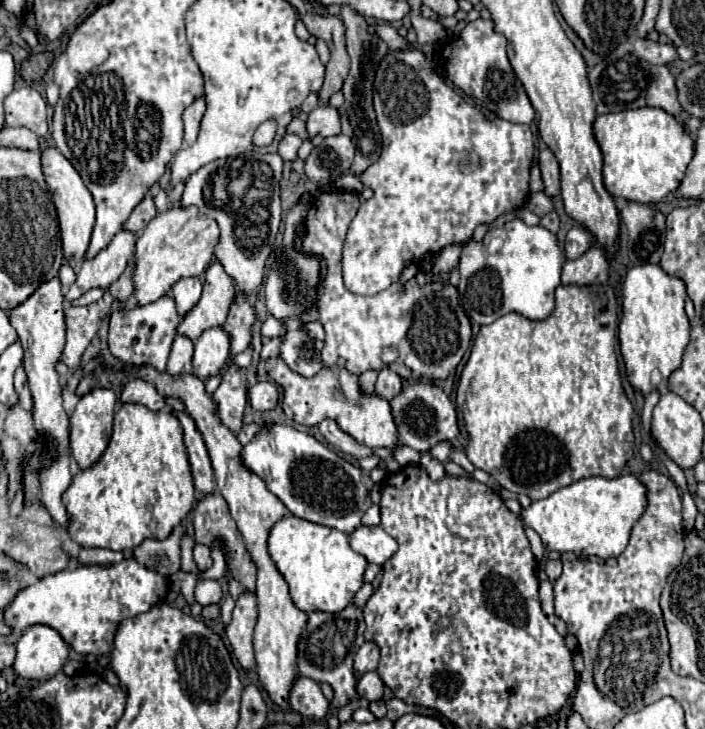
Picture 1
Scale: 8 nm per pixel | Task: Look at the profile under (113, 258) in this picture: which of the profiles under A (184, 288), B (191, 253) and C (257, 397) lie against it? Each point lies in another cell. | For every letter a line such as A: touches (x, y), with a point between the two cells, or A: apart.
A: apart
B: touches (134, 248)
C: apart

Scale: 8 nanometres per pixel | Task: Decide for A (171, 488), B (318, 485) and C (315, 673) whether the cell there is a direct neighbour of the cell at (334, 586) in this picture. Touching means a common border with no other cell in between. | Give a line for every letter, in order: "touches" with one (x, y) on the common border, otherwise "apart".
A: apart
B: touches (318, 523)
C: touches (329, 611)

